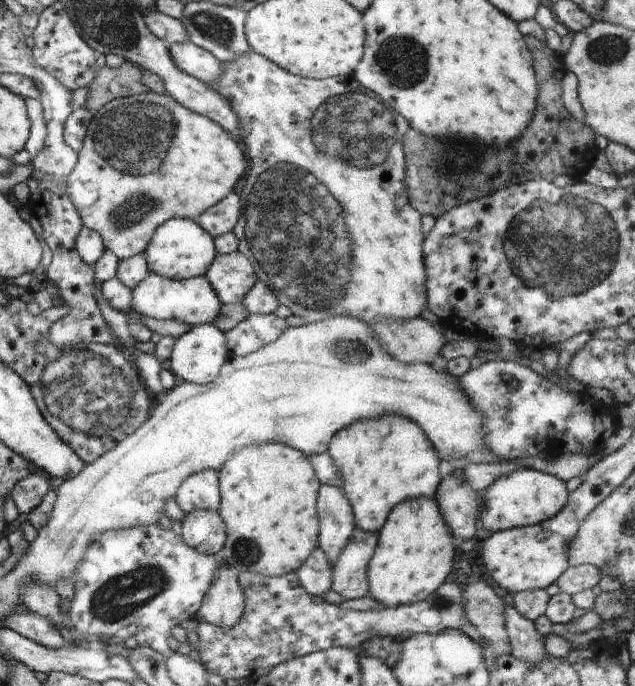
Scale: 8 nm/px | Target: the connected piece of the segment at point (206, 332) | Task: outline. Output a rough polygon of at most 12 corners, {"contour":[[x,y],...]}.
{"contour":[[199,324],[176,340],[166,366],[205,385],[230,358],[224,333]]}

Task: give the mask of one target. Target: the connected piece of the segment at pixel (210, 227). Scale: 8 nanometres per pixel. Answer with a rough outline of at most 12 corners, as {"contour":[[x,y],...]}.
{"contour":[[234,191],[196,222],[212,237],[232,232],[240,218]]}

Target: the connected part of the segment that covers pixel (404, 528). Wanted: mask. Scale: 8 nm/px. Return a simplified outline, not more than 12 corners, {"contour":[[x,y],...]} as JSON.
{"contour":[[433,497],[399,502],[367,566],[384,606],[424,600],[457,541]]}

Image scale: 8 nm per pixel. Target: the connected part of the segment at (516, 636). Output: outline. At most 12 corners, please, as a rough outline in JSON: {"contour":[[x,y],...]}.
{"contour":[[514,605],[504,618],[510,654],[526,665],[537,665],[548,654],[535,621]]}

